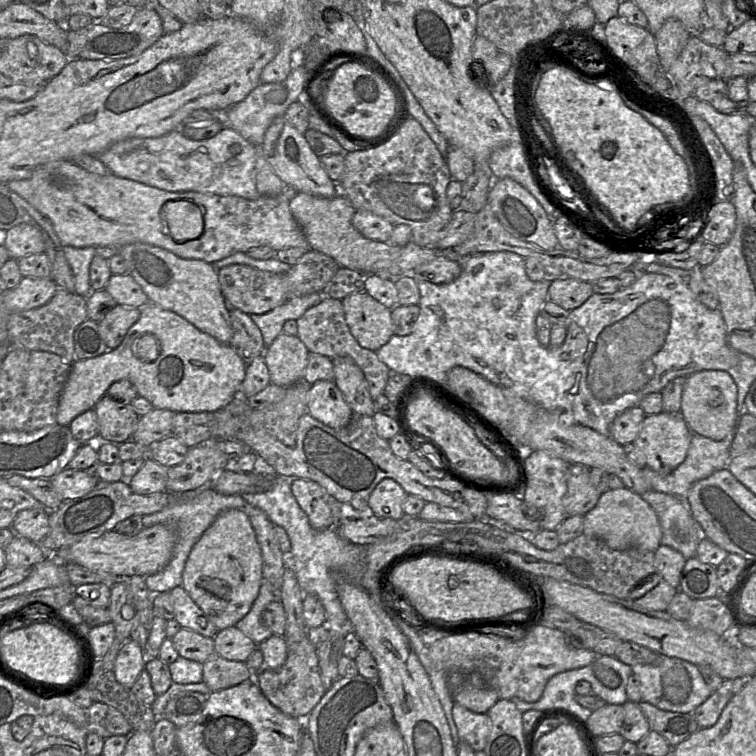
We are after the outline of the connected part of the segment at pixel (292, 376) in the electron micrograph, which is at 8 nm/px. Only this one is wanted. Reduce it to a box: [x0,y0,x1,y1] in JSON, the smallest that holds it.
[263,333,309,387]

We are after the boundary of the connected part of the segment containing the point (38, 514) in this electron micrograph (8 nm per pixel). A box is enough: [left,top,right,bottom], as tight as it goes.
[11,507,50,543]

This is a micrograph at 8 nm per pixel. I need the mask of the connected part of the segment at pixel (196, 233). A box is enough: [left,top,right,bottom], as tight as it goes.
[164,200,203,243]

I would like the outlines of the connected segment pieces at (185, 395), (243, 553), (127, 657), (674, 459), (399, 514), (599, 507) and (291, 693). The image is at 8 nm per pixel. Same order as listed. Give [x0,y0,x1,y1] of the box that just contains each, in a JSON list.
[[56,302,246,426],[182,509,264,630],[114,640,146,688],[633,414,693,475],[368,478,407,519],[583,487,662,552],[253,637,326,720]]

